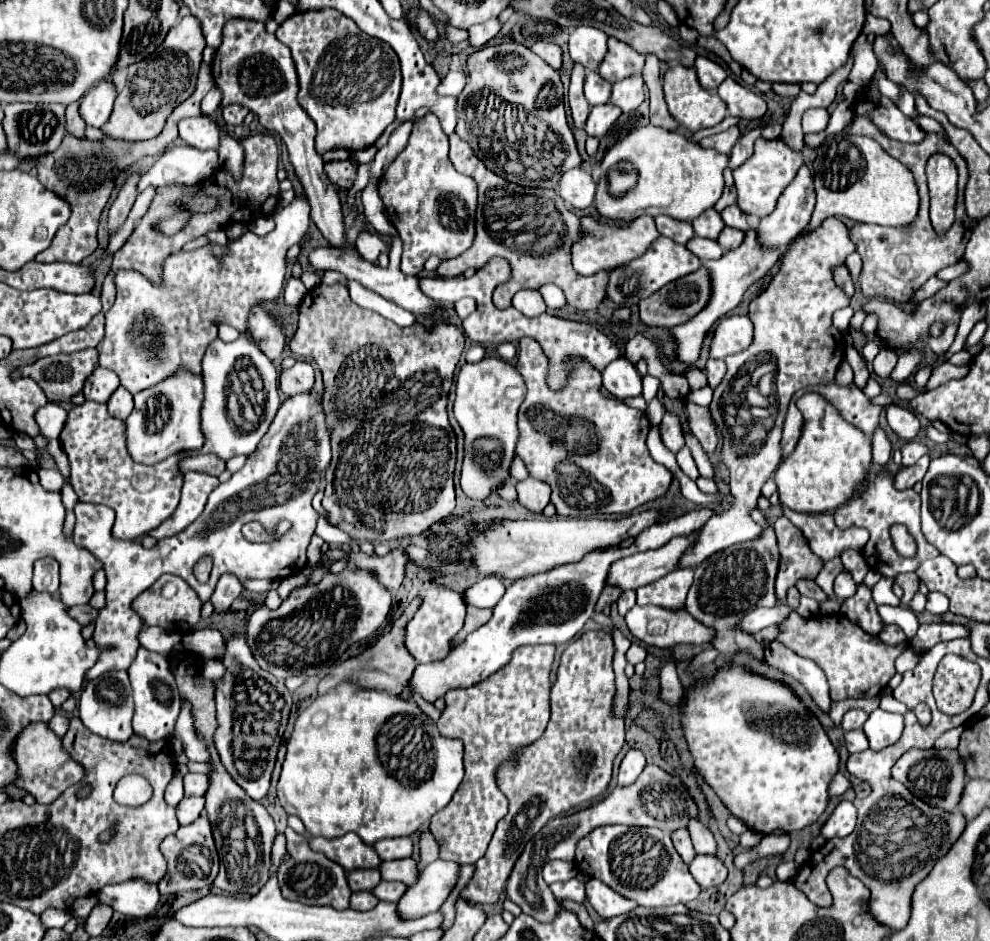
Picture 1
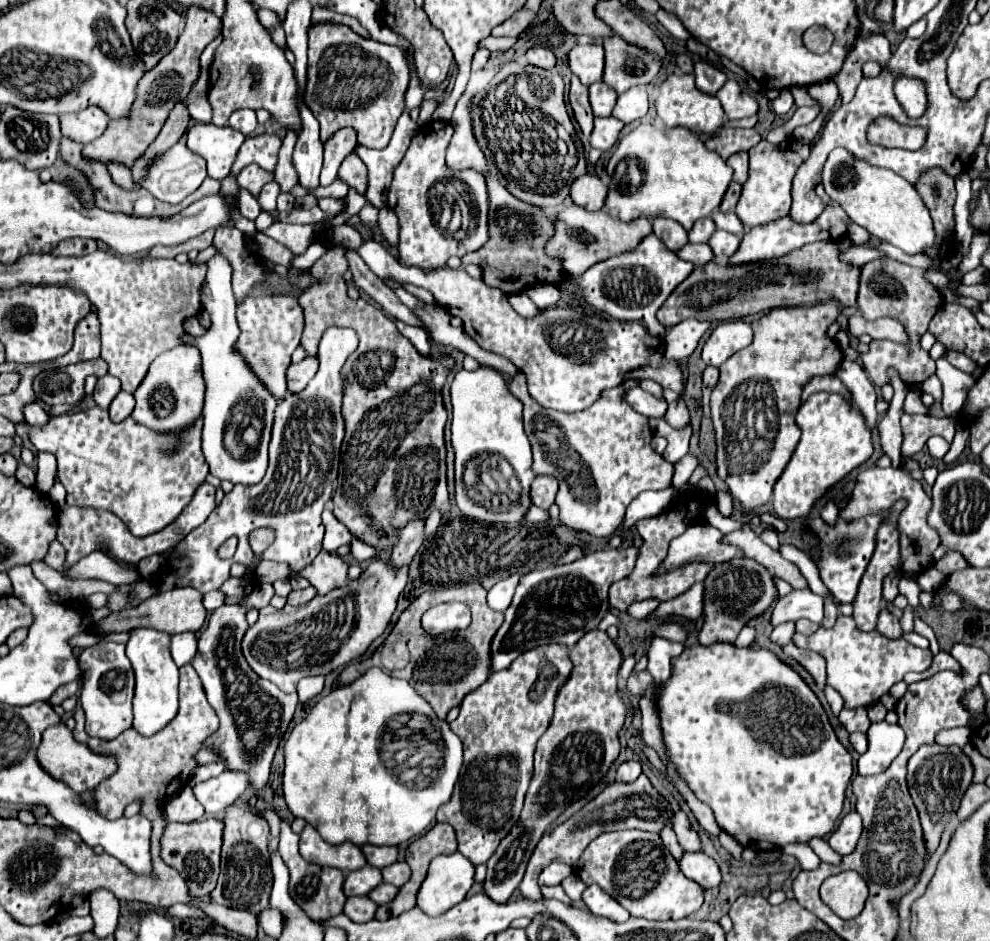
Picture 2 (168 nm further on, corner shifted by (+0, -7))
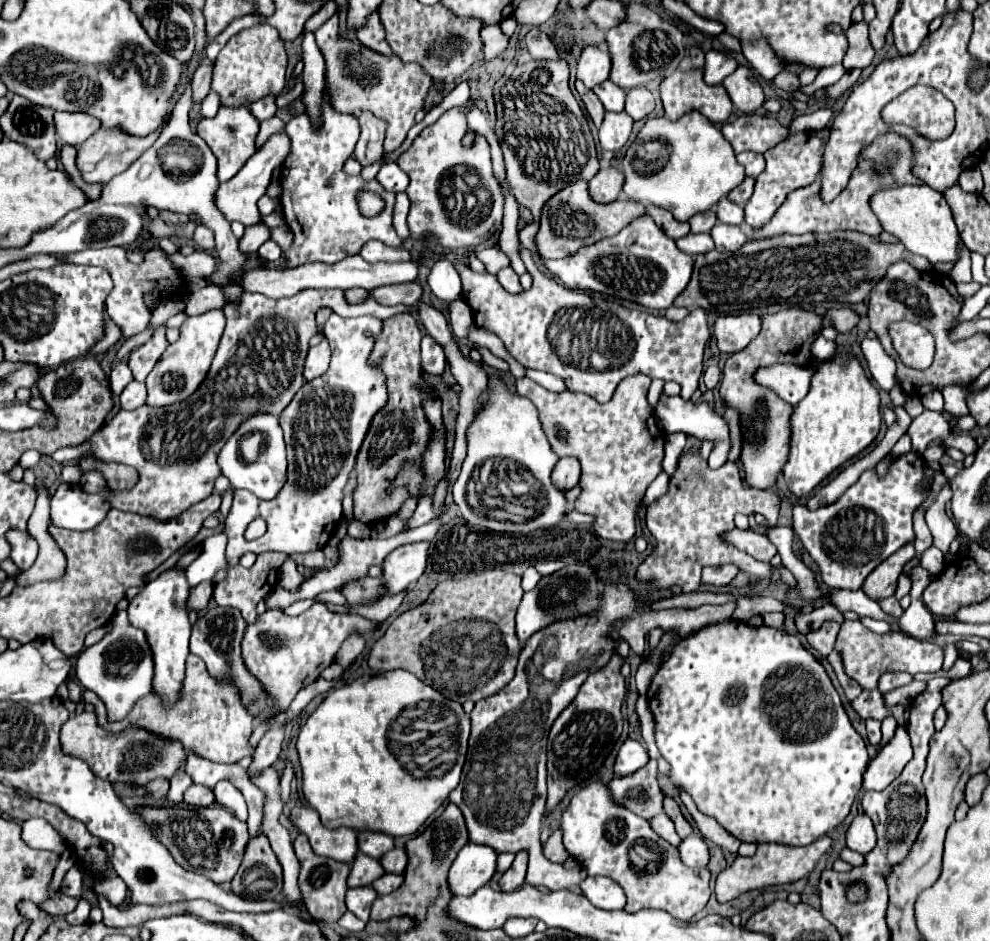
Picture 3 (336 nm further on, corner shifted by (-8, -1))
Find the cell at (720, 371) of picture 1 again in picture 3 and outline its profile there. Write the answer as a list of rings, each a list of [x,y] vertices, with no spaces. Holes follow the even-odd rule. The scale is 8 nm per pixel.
[[[717,364],[709,366],[709,368],[705,370],[705,374],[703,374],[703,382],[705,382],[705,386],[707,386],[709,390],[713,390],[713,388],[719,384],[719,380],[721,380],[721,368],[719,368]]]

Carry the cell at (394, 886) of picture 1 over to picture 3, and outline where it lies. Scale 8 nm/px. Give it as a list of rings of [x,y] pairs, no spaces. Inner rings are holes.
[[[383,874],[381,878],[375,880],[373,888],[377,890],[377,894],[383,896],[383,894],[391,894],[391,892],[397,890],[401,884],[403,884],[403,876],[399,876],[399,874]]]

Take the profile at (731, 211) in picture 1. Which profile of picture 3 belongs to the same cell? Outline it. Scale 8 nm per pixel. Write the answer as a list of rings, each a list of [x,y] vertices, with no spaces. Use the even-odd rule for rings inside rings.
[[[723,198],[715,206],[715,212],[717,212],[719,222],[723,222],[723,224],[741,224],[743,222],[743,208],[737,206],[737,204],[733,204],[727,198]]]

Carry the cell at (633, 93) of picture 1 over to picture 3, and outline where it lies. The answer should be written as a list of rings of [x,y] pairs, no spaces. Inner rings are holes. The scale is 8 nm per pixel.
[[[631,88],[627,92],[627,102],[625,102],[625,112],[633,120],[641,120],[649,116],[655,110],[655,98],[647,88]]]

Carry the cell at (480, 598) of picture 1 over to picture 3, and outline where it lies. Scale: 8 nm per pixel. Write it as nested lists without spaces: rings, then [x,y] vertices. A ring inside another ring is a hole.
[[[531,566],[531,568],[527,568],[525,572],[523,572],[523,590],[527,592],[527,590],[531,590],[531,588],[535,588],[535,582],[539,582],[539,572]]]

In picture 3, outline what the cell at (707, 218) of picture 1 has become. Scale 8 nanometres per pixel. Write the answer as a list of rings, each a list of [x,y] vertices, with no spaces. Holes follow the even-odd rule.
[[[715,210],[699,212],[689,220],[689,224],[691,224],[691,232],[695,232],[695,234],[711,232],[711,228],[717,224],[717,214],[715,214]]]

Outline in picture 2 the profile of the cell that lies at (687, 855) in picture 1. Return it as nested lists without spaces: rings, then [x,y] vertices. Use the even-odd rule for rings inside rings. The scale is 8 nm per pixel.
[[[671,826],[663,828],[663,832],[659,832],[659,836],[661,836],[661,840],[663,840],[663,846],[675,856],[675,860],[681,860],[681,856],[683,856],[683,848],[679,846],[677,836],[675,836],[675,832],[671,830]]]

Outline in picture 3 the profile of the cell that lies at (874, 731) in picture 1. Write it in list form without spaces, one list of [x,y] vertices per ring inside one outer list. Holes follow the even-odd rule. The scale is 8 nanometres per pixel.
[[[897,726],[893,738],[877,750],[875,758],[869,762],[863,774],[863,788],[865,790],[885,790],[887,784],[901,774],[903,766],[911,760],[913,750],[909,742],[909,734],[905,726]]]

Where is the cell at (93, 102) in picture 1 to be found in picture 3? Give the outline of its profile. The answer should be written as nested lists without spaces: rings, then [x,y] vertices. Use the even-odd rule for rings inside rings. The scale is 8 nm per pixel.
[[[55,112],[55,126],[63,142],[79,146],[101,128],[101,122],[85,112]]]

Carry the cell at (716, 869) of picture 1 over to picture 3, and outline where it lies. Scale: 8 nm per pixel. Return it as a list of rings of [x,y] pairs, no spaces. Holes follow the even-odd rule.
[[[699,834],[687,836],[687,840],[681,842],[679,852],[681,852],[681,860],[683,860],[685,866],[691,866],[691,868],[709,866],[711,854],[709,854],[709,848],[707,848],[705,840]]]

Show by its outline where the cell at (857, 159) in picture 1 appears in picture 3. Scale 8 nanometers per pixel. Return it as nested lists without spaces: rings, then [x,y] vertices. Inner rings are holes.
[[[897,186],[875,192],[871,196],[871,210],[879,218],[883,230],[899,238],[913,254],[927,258],[931,264],[957,260],[959,232],[943,194],[931,190],[929,186]]]

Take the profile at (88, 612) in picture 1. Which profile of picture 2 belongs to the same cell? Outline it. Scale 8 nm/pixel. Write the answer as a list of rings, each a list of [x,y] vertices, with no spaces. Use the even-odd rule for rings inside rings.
[[[185,586],[185,588],[173,588],[167,592],[161,592],[149,600],[145,600],[141,606],[137,608],[125,608],[121,612],[113,612],[109,618],[99,622],[99,628],[103,632],[127,632],[133,628],[153,628],[153,630],[161,630],[161,632],[169,632],[169,634],[179,634],[179,632],[197,632],[203,622],[205,622],[207,610],[201,604],[201,592]]]

